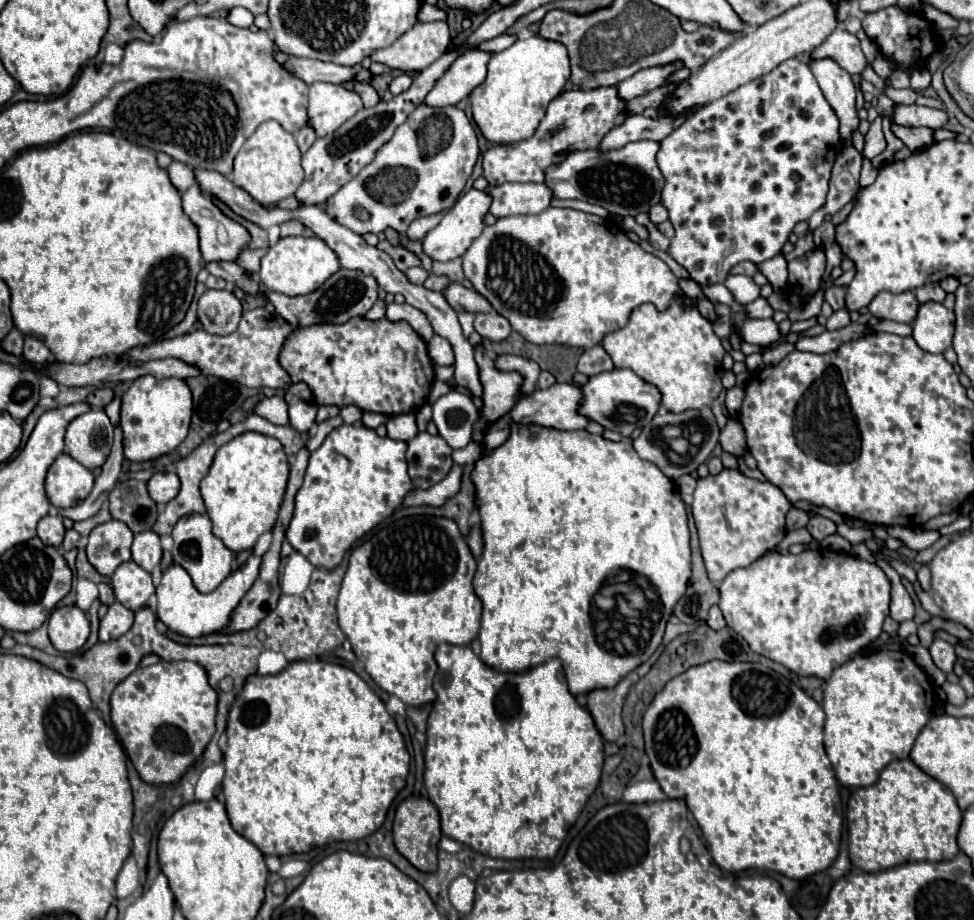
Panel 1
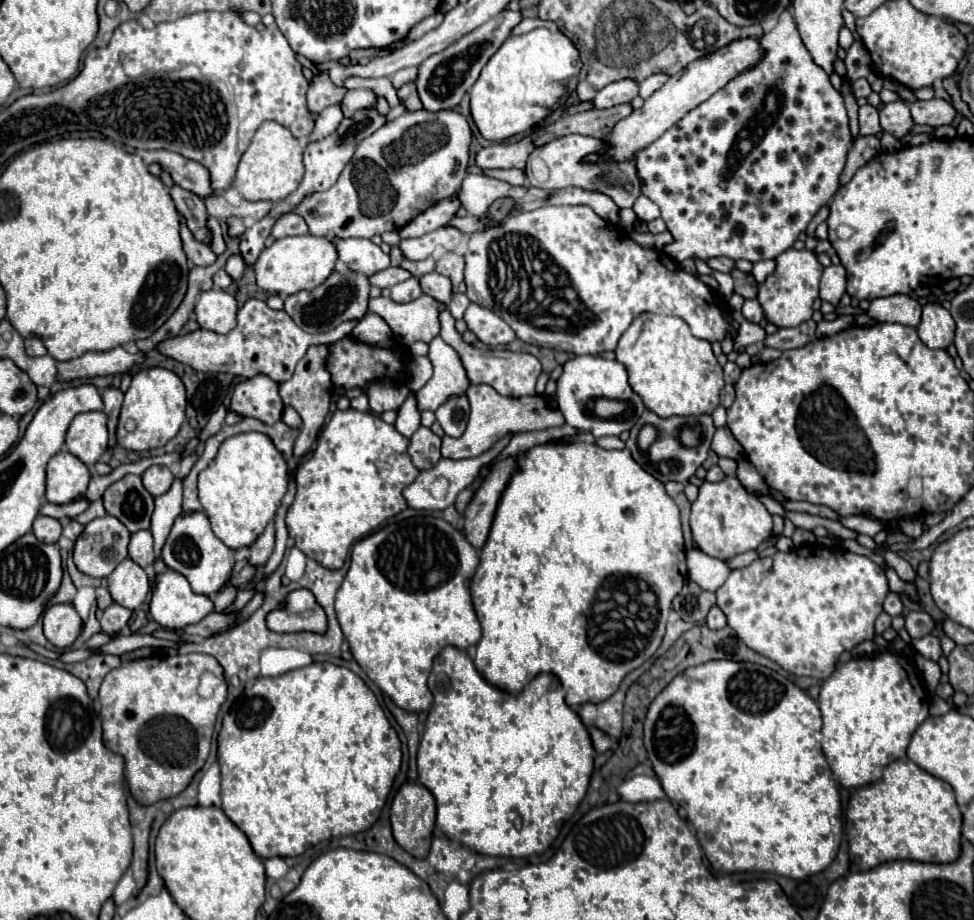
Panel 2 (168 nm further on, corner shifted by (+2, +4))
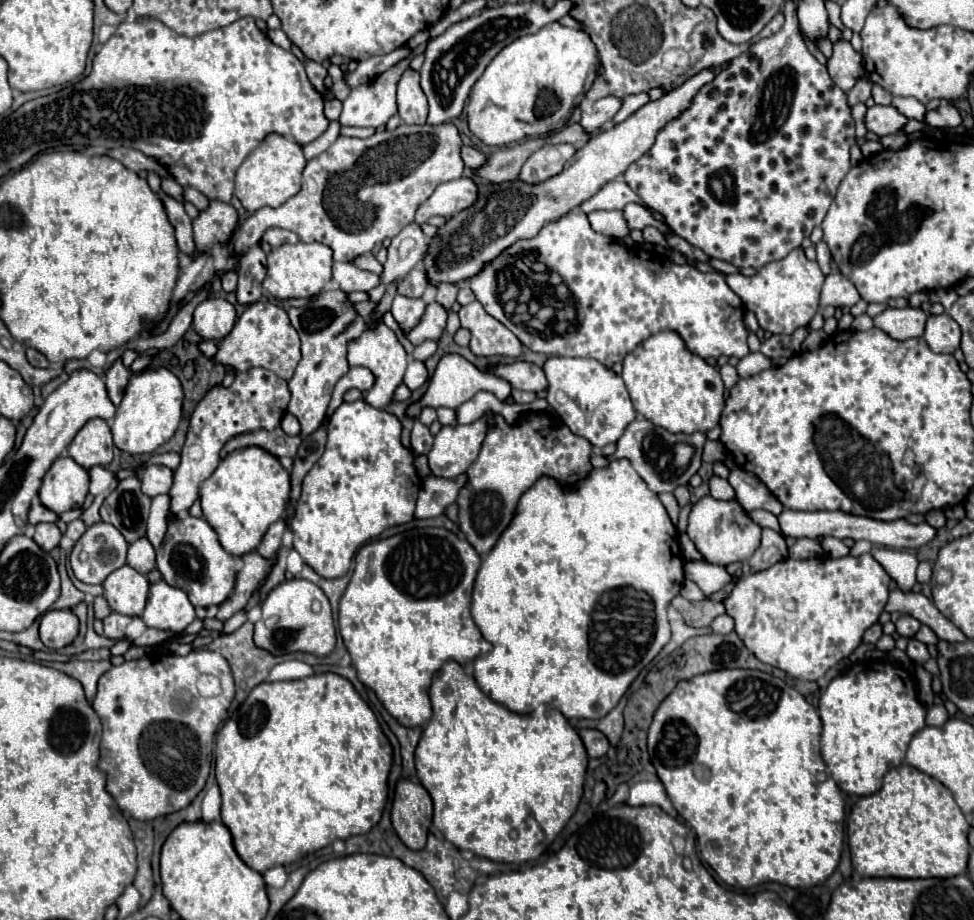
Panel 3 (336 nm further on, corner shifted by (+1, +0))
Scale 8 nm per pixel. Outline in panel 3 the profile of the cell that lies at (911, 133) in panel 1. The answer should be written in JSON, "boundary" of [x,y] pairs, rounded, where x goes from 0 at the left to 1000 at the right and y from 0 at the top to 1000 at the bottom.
{"boundary":[[[895,115],[889,122],[887,135],[893,143],[910,148],[910,146],[920,146],[930,135],[930,128],[918,115]]]}

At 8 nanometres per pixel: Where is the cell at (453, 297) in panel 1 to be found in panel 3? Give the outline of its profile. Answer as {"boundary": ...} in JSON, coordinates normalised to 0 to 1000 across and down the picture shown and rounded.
{"boundary":[[[433,289],[423,291],[423,293],[409,307],[409,320],[421,322],[421,324],[431,324],[437,313],[439,313],[439,302],[437,302]]]}

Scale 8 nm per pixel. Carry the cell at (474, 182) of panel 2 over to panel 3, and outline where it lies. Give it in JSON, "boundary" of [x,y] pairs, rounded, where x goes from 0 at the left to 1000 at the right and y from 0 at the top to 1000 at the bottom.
{"boundary":[[[470,193],[462,196],[458,200],[452,200],[444,213],[429,224],[427,243],[435,243],[444,235],[456,235],[462,237],[468,230],[480,226],[489,217],[489,200],[483,193]]]}

